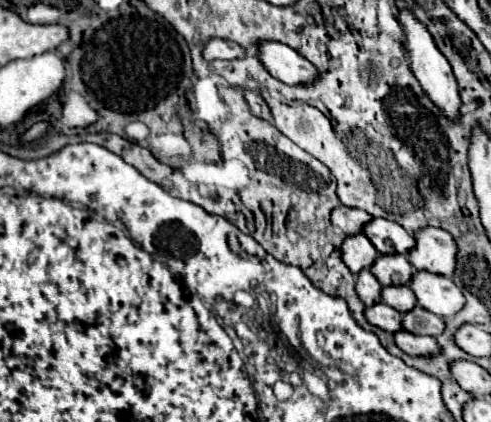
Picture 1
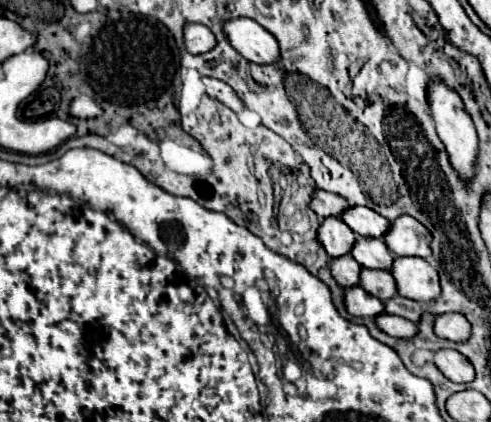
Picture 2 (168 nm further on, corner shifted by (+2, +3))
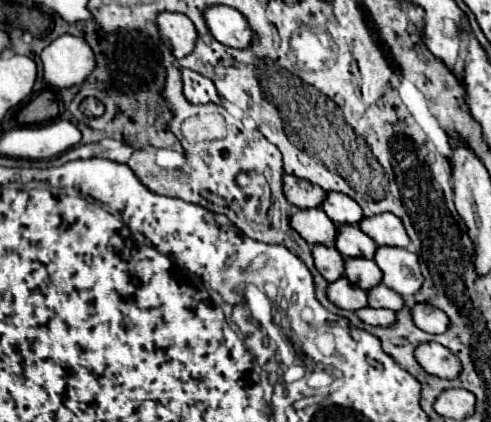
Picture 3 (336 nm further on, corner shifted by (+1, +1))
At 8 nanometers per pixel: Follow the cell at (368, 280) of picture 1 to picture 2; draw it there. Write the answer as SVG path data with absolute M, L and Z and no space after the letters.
M347 254L347 256L331 260L331 272L339 286L343 286L343 288L353 288L353 284L359 286L361 264L357 264L357 260L353 260L353 256Z

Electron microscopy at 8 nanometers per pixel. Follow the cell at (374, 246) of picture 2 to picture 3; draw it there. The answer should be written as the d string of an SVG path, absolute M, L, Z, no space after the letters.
M354 224L338 226L334 246L342 256L350 258L374 258L376 250L376 242Z

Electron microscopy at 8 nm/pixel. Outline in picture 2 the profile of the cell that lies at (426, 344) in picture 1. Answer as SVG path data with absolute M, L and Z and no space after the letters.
M381 314L381 316L375 318L375 322L385 334L389 334L393 338L409 340L409 338L417 336L417 324L411 322L411 320L405 320L405 318L399 318L399 316L391 316L391 314Z

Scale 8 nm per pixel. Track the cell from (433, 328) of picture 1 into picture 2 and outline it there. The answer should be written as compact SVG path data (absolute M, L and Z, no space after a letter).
M395 296L395 298L385 302L385 312L401 316L401 318L407 318L407 320L417 324L417 320L421 320L421 312L423 310L421 310L421 306L415 300L409 300L409 298L403 298L403 296Z

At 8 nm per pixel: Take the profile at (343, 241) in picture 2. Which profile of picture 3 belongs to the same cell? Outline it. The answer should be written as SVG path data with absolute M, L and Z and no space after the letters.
M322 208L298 210L290 216L290 226L308 242L308 244L324 244L332 246L336 238L336 224L324 214Z

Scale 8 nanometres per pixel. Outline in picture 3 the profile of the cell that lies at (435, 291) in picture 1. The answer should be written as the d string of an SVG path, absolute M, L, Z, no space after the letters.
M378 246L374 262L382 270L382 284L394 288L394 292L408 296L420 290L424 278L416 254L398 246Z

